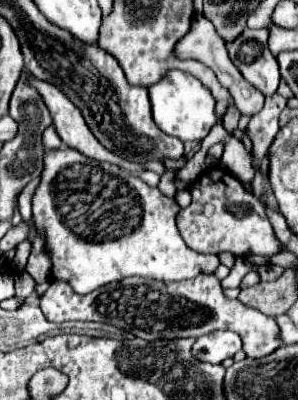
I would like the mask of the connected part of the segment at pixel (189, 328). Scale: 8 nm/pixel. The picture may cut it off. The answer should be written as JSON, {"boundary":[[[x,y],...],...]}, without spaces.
{"boundary":[[[202,274],[182,282],[156,282],[148,278],[124,278],[100,286],[96,294],[80,296],[66,282],[52,282],[44,292],[40,308],[50,322],[104,322],[120,330],[132,332],[142,340],[164,338],[162,332],[170,330],[170,340],[192,338],[220,330],[220,322],[228,322],[228,330],[242,336],[244,352],[248,358],[264,358],[280,346],[280,330],[274,318],[244,306],[240,300],[228,300],[222,294],[220,280],[214,274]]]}

